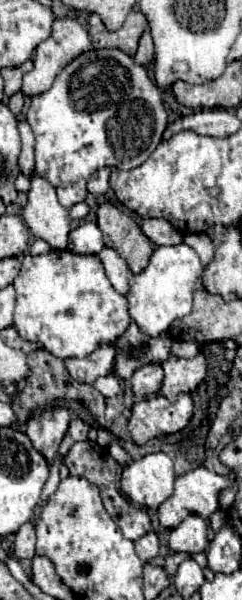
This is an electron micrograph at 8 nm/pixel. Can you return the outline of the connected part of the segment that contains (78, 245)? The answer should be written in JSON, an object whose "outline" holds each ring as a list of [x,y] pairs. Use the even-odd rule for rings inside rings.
{"outline":[[[82,223],[68,233],[68,251],[88,255],[88,253],[100,253],[102,247],[104,239],[96,223]]]}

